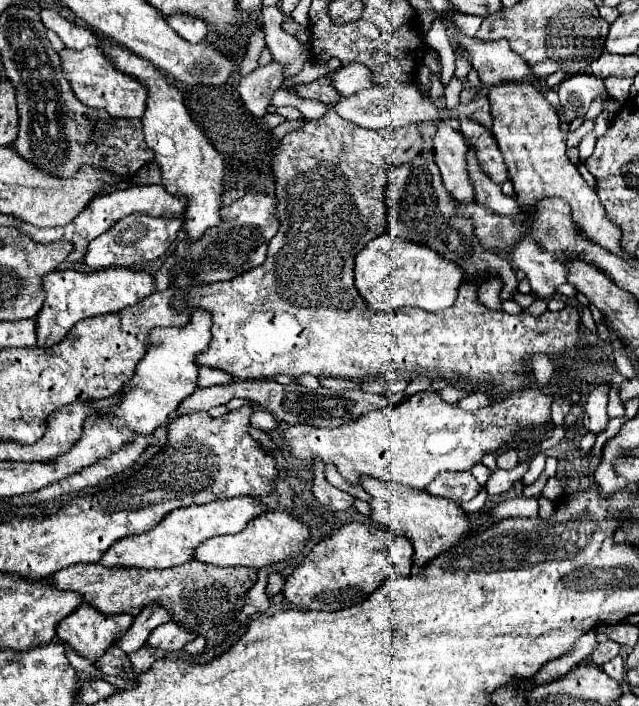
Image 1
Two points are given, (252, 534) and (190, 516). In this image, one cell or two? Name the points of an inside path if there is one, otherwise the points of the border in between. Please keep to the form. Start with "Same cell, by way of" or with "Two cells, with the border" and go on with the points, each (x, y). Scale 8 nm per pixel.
Two cells, with the border (192, 559), (196, 546), (204, 540), (214, 536), (238, 533), (248, 525), (252, 518), (263, 514), (265, 511)

